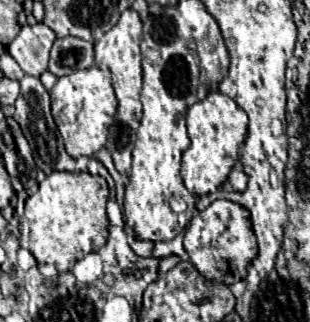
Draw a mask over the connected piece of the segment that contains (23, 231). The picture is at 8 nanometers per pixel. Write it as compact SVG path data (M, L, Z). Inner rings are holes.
M52 172L40 182L36 194L26 200L26 212L20 220L20 246L30 250L38 264L52 264L58 272L70 272L74 264L90 252L98 252L108 240L108 186L100 176L88 172Z

